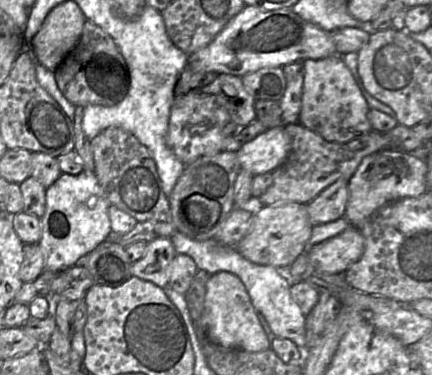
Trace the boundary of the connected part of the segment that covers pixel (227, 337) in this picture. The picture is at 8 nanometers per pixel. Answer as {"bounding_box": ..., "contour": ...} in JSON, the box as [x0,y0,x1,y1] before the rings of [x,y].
{"bounding_box":[200,271,271,352],"contour":[[[222,271],[210,276],[206,284],[204,311],[200,327],[216,344],[227,348],[239,348],[248,352],[260,352],[271,347],[243,282],[230,272]]]}

